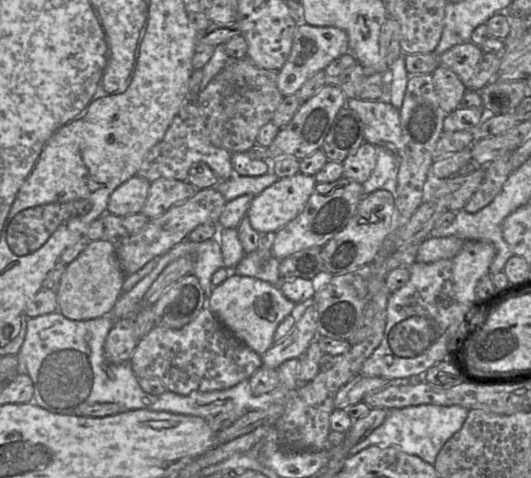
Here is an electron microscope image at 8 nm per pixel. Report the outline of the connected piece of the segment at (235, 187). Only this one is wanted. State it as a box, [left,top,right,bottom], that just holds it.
[216,171,278,202]

